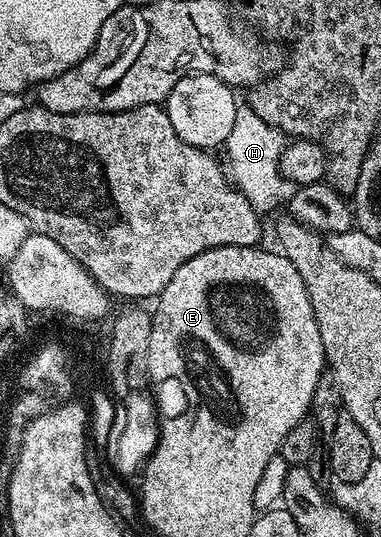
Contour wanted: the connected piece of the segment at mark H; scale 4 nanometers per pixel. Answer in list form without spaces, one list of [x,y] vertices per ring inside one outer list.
[[[249,106],[239,107],[236,114],[236,123],[232,126],[232,134],[228,134],[224,151],[230,159],[228,172],[233,183],[250,202],[259,214],[267,214],[278,203],[289,201],[296,188],[282,174],[282,151],[288,143],[287,137],[274,128],[260,114],[256,114]]]

